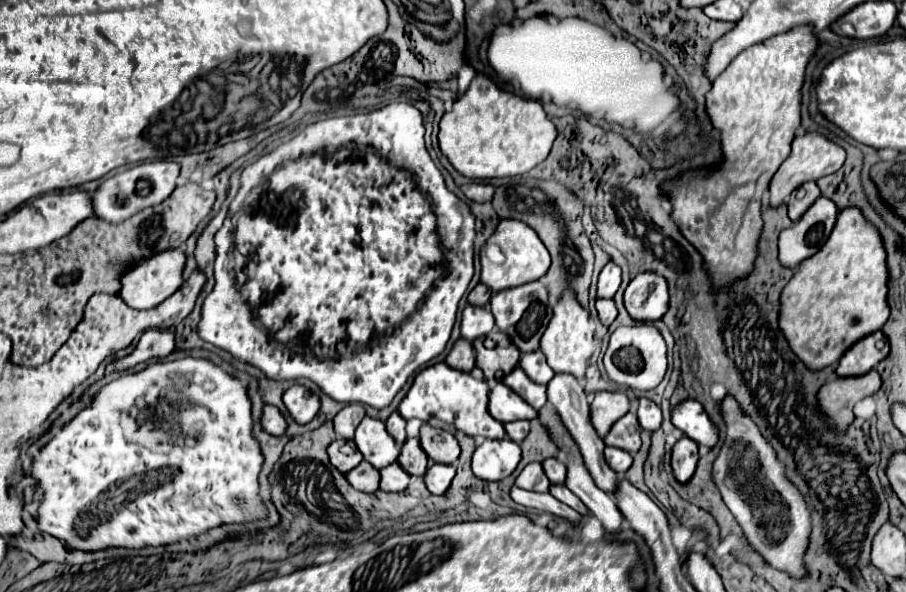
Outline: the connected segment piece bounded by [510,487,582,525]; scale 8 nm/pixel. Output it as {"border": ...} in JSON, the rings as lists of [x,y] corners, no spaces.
{"border":[[[512,487],[510,497],[518,505],[524,505],[528,509],[536,509],[542,513],[552,513],[560,519],[568,519],[568,523],[572,523],[572,525],[578,525],[582,519],[582,515],[578,515],[574,509],[570,509],[564,503],[560,503],[558,499],[554,499],[550,493],[534,493],[534,491],[524,491],[524,489]]]}

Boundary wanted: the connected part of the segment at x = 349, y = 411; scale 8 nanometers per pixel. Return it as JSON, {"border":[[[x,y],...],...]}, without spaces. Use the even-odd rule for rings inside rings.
{"border":[[[350,403],[346,405],[342,411],[338,411],[338,415],[334,417],[334,431],[344,437],[344,439],[352,439],[356,427],[360,425],[360,421],[364,419],[366,411],[360,403]]]}

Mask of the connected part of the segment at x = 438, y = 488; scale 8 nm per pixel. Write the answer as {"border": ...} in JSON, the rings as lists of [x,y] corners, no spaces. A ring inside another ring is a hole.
{"border":[[[442,463],[430,465],[428,471],[426,471],[426,475],[424,475],[426,489],[432,495],[442,495],[450,487],[450,481],[452,481],[454,473],[456,473],[456,469],[452,465],[442,465]]]}

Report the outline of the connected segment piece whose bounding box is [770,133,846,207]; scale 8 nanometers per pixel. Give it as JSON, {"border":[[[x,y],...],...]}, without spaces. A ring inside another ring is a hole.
{"border":[[[806,133],[802,137],[796,137],[794,143],[792,143],[790,157],[780,165],[780,169],[772,177],[772,183],[770,183],[770,205],[778,207],[778,205],[786,203],[790,193],[796,191],[806,181],[818,181],[820,177],[836,173],[842,167],[844,157],[846,157],[846,153],[844,153],[842,147],[830,143],[828,139],[824,139],[818,133]]]}

